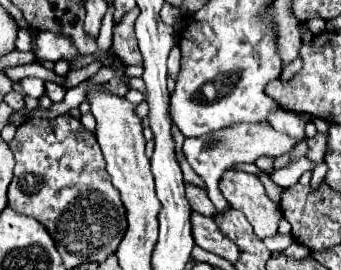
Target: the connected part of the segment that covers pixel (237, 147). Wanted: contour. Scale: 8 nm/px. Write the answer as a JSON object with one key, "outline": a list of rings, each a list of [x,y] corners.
{"outline":[[[268,122],[266,124],[236,124],[234,128],[224,128],[224,130],[206,134],[202,138],[206,142],[198,142],[198,138],[186,138],[182,152],[184,152],[186,160],[190,162],[190,166],[194,168],[194,172],[204,180],[204,184],[208,188],[208,196],[214,202],[218,212],[226,210],[226,206],[228,206],[228,202],[224,198],[220,198],[220,190],[218,190],[220,176],[226,172],[226,168],[230,168],[236,162],[254,162],[260,156],[276,158],[280,154],[286,154],[296,144],[294,138],[290,138],[282,132],[276,132]]]}

